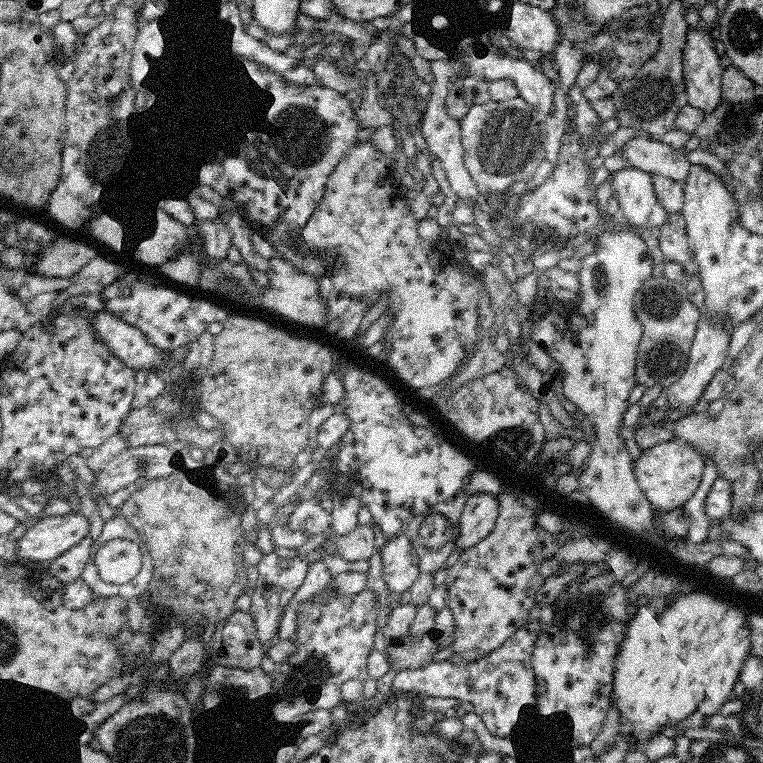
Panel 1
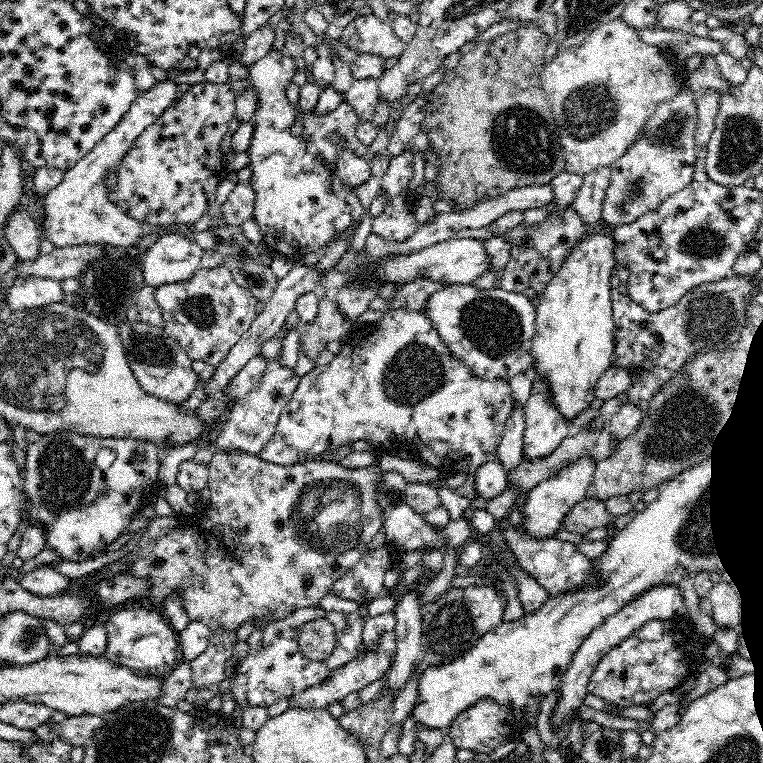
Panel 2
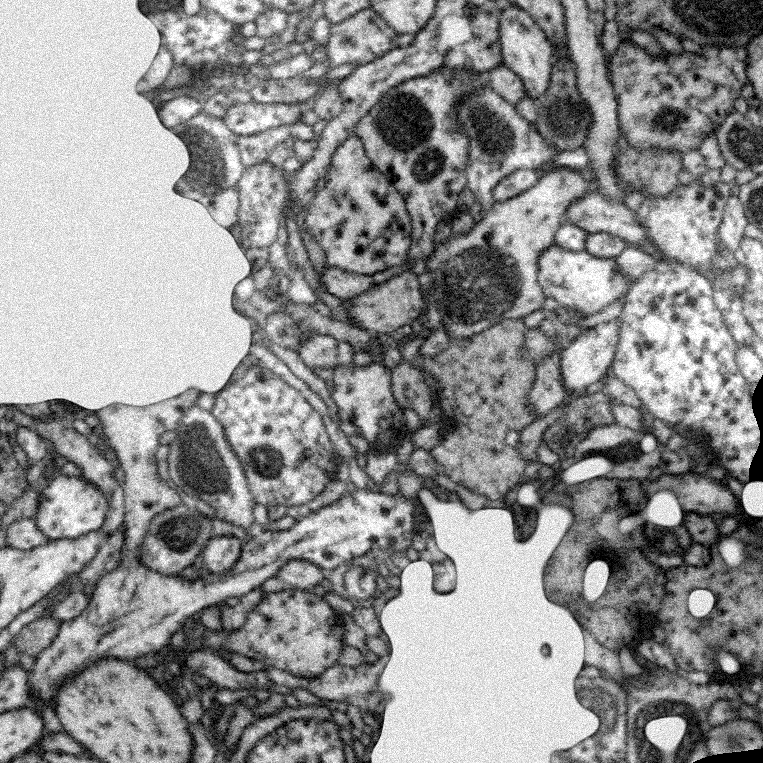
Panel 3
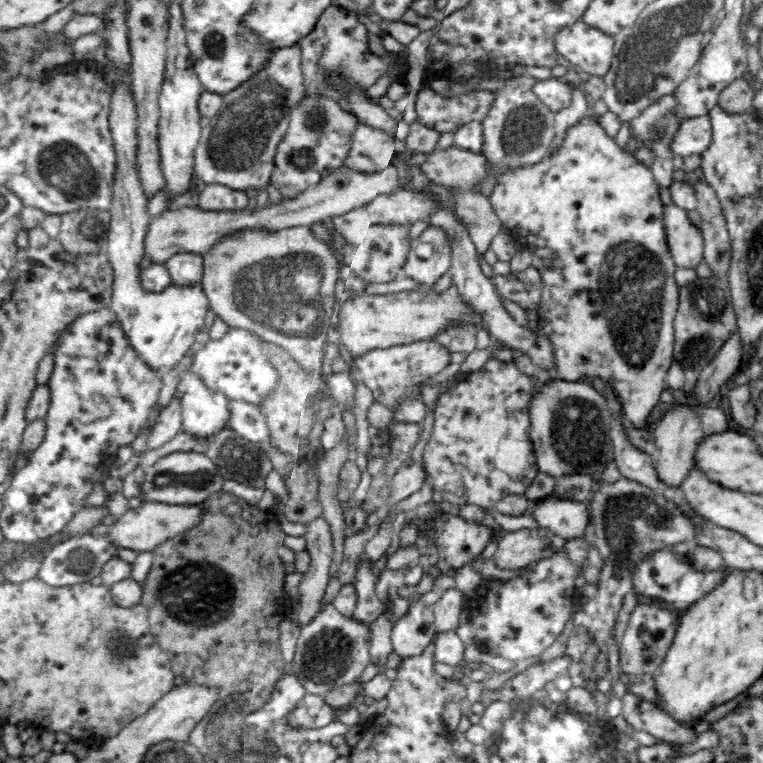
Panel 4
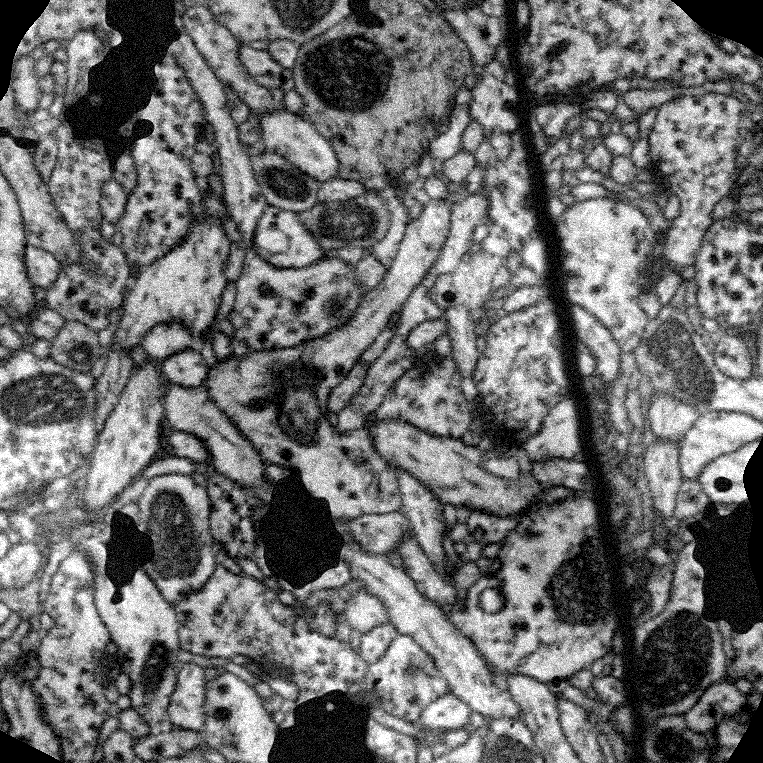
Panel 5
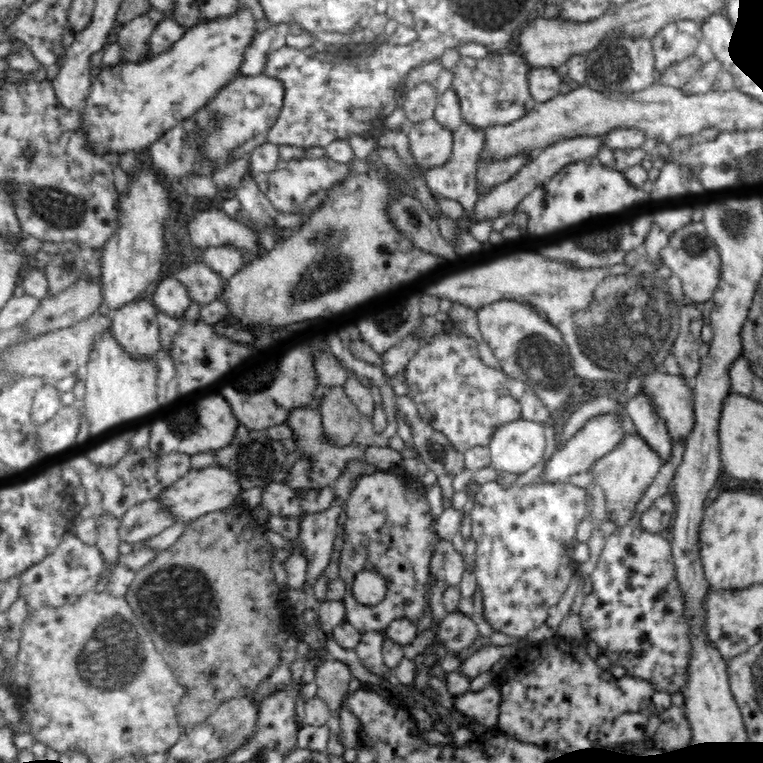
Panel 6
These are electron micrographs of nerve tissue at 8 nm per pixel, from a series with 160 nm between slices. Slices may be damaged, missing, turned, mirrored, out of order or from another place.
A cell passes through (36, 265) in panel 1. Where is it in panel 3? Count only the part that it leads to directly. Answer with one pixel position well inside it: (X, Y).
(592, 213)

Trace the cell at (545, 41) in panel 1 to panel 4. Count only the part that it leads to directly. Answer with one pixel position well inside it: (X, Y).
(591, 49)

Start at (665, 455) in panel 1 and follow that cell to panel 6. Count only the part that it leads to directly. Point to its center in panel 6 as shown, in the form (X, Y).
(757, 443)

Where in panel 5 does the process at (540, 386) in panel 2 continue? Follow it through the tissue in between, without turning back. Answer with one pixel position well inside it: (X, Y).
(163, 340)

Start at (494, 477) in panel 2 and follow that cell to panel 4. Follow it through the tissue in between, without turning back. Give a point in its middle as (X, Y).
(185, 269)

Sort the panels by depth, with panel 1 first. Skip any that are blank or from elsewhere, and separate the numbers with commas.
1, 3, 4, 5, 6, 2

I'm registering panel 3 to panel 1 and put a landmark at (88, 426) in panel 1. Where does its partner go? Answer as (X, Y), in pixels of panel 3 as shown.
(672, 401)

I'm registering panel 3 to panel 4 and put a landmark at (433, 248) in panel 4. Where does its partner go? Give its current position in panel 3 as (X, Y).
(299, 249)

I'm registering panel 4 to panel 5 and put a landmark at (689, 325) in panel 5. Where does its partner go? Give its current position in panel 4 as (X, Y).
(638, 576)

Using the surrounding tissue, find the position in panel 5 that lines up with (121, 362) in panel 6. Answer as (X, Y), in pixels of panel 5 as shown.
(176, 293)

